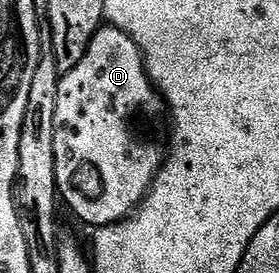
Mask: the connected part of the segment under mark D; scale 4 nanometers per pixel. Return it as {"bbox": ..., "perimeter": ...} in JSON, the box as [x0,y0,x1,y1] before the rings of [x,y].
{"bbox":[55,24,167,227],"perimeter":[[[106,24],[79,67],[61,75],[59,100],[55,107],[55,171],[60,196],[81,221],[92,227],[124,221],[153,185],[167,156],[167,106],[145,71],[141,49],[115,26]]]}

